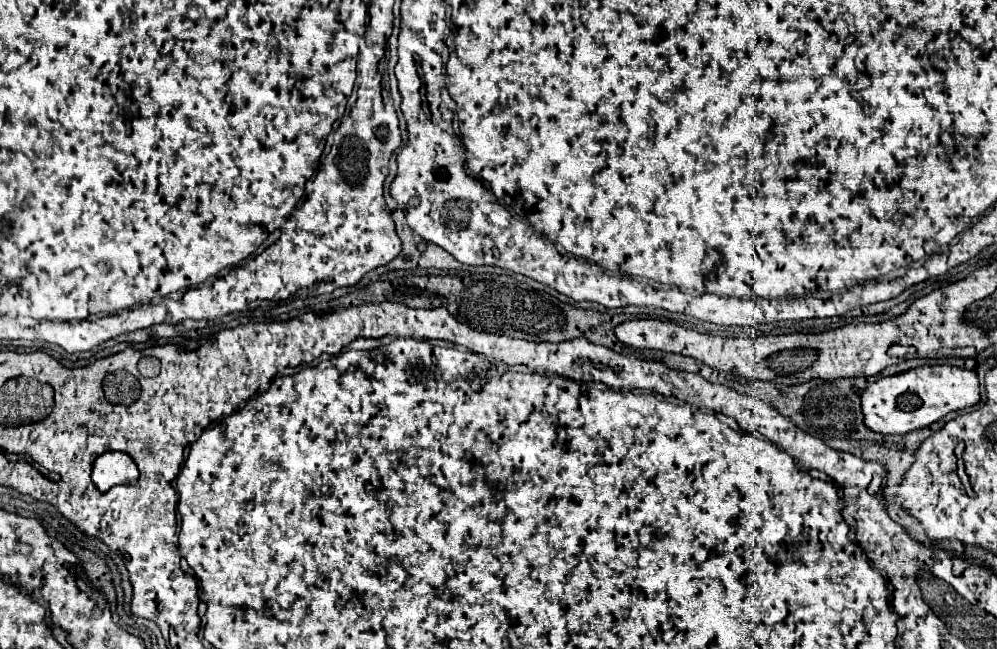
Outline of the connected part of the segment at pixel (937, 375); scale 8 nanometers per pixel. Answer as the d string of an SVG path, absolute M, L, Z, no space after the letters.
M922 365L890 377L880 377L862 391L864 425L882 435L904 435L946 417L950 411L972 407L980 401L978 377L952 365Z

